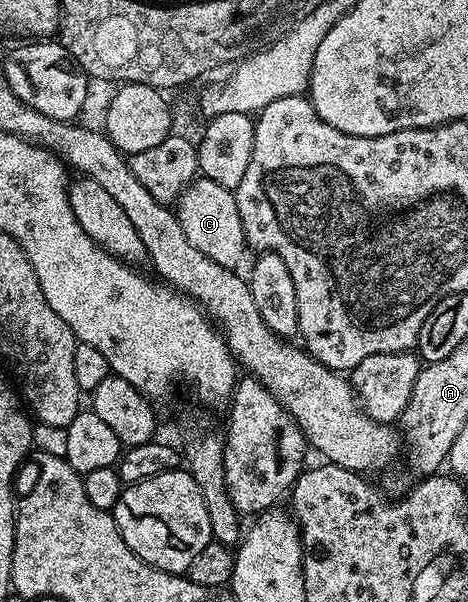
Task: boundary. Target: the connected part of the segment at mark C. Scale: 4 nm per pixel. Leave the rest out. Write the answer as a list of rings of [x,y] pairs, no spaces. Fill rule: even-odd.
[[[198,178],[185,187],[185,192],[176,202],[175,211],[179,226],[183,226],[183,234],[187,234],[187,242],[191,242],[195,250],[203,250],[211,262],[219,262],[219,266],[224,268],[238,267],[237,263],[247,253],[247,245],[237,197],[230,189],[219,186],[219,182]]]

